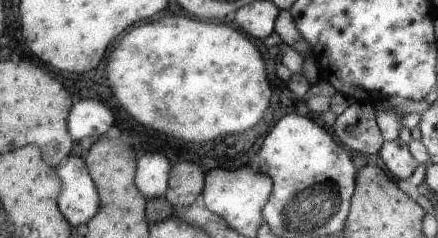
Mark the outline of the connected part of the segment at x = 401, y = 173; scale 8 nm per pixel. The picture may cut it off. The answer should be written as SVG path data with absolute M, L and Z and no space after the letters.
M396 138L391 141L384 141L380 150L377 152L386 166L386 170L394 175L398 180L406 180L412 176L417 159L413 157L409 145L404 143L402 139Z

